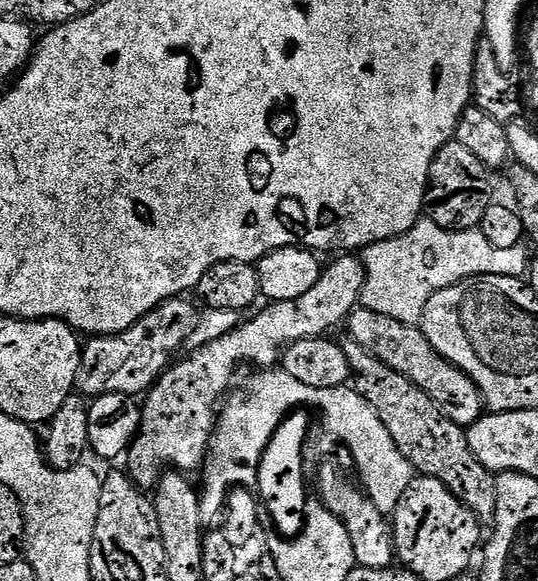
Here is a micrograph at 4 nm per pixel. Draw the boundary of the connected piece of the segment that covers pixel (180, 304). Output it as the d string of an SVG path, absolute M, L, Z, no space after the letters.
M187 297L170 299L157 309L145 313L145 317L121 333L88 338L81 347L76 388L87 397L109 393L139 397L150 391L159 376L180 354L179 346L188 342L195 324L199 322L200 308L195 308L189 300Z

